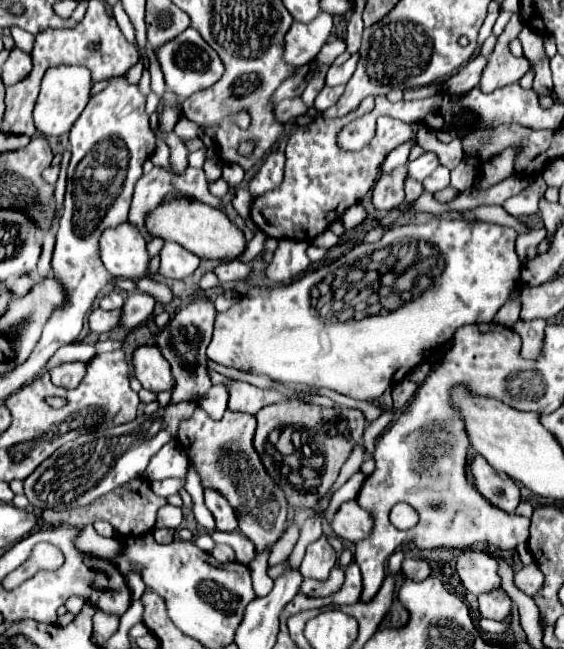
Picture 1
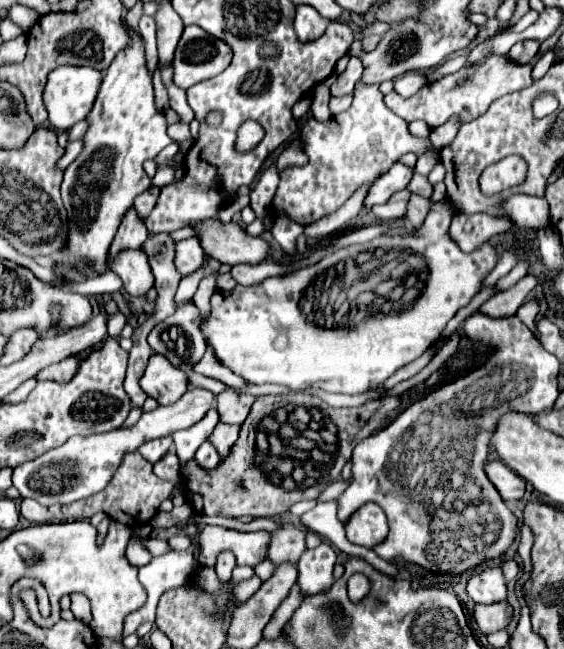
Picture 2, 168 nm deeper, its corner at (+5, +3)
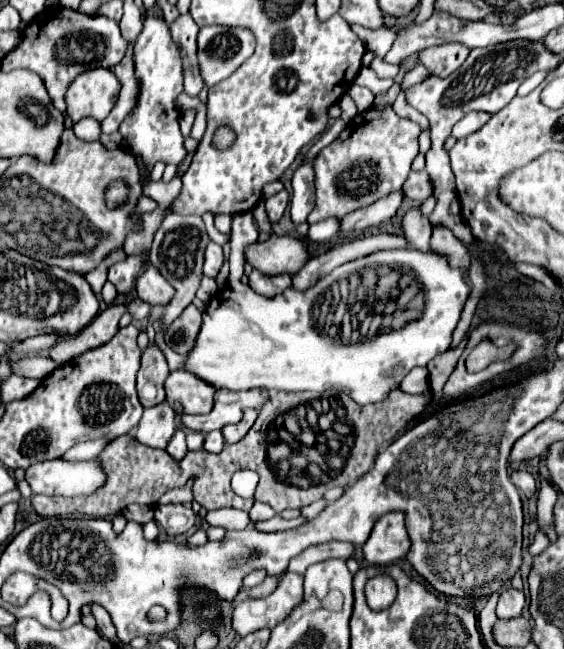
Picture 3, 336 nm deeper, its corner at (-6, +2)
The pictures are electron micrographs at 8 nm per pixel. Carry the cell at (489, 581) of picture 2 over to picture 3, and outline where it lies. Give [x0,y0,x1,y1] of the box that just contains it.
[496,587,524,619]

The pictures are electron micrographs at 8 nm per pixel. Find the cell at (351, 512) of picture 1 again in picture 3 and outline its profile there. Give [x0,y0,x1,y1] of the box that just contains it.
[362,511,410,565]

